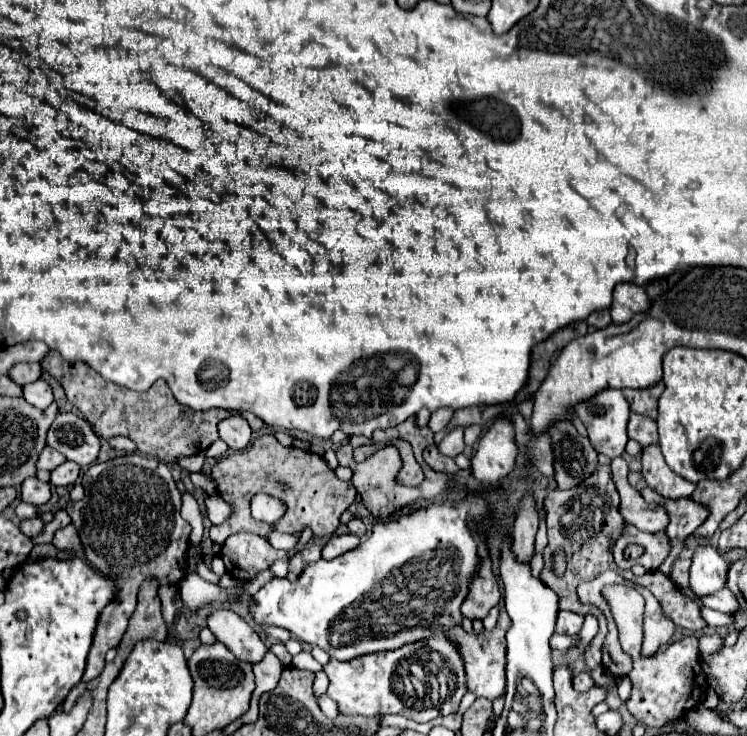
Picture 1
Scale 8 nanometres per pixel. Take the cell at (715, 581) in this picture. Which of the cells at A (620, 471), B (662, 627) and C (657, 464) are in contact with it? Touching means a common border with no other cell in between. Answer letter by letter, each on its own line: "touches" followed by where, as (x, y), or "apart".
A: apart
B: apart
C: apart

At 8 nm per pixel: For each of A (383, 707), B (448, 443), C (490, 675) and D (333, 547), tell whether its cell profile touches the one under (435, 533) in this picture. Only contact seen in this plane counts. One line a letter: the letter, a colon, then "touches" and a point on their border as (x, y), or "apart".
A: touches (387, 649)
B: apart
C: touches (452, 626)
D: touches (341, 554)

